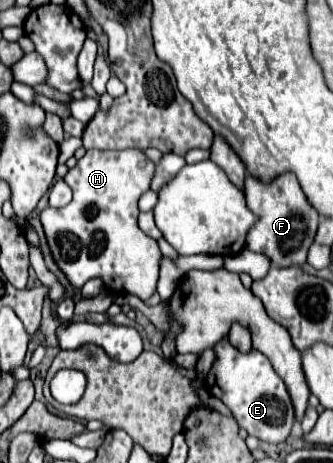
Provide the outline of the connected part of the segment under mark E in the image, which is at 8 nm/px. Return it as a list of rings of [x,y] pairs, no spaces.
[[[229,338],[219,340],[213,350],[215,364],[205,382],[205,386],[211,386],[209,392],[231,410],[233,418],[249,436],[255,436],[263,442],[283,442],[295,424],[295,416],[291,410],[289,392],[273,370],[269,358],[257,350],[239,352],[235,346],[231,346]]]

